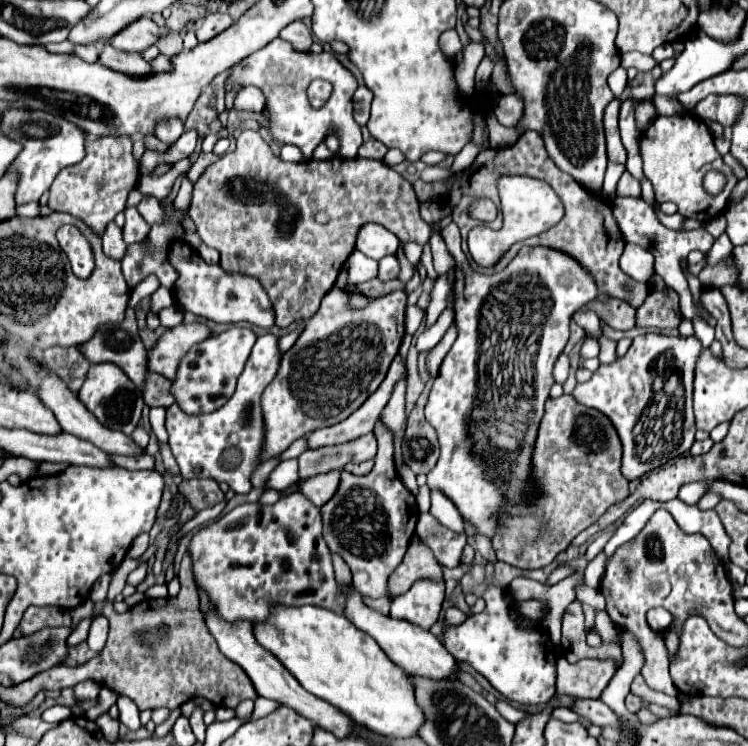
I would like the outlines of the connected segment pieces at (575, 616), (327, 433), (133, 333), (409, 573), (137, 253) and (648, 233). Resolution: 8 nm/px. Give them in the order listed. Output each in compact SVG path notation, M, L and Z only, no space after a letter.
M574 601L566 607L562 617L562 653L570 663L576 663L586 657L612 657L622 663L620 644L606 643L600 647L588 647L586 629L584 629L584 613L580 601Z
M398 355L392 365L390 371L386 375L386 379L382 381L382 385L378 387L376 393L372 393L368 397L368 401L364 401L364 405L360 409L356 409L348 419L340 421L338 425L332 427L324 427L324 429L316 429L312 433L308 433L306 441L308 441L308 449L320 449L320 447L332 447L332 445L342 445L348 441L354 441L366 433L374 431L374 425L380 417L380 411L384 409L384 405L390 399L390 393L396 385L396 381L400 377L404 377L406 367L402 357Z
M128 307L126 311L126 319L122 323L116 325L100 325L96 329L96 333L92 335L90 341L86 341L84 345L78 347L80 353L90 361L90 363L114 363L118 365L136 385L144 385L144 377L146 377L146 359L148 359L148 351L142 345L142 339L138 335L138 327L136 327L136 317L134 311Z
M420 537L410 545L404 561L398 565L398 569L392 573L388 591L390 595L400 595L404 593L416 579L424 577L442 577L442 569L430 551L430 547L424 545Z
M174 207L164 209L174 219L172 225L154 225L148 243L130 245L122 259L122 273L128 285L134 289L146 275L154 273L164 287L172 287L178 279L177 271L167 260L167 251L174 240L174 231L182 225L182 215Z
M616 197L614 199L614 211L616 211L616 221L618 221L626 241L630 241L630 243L646 243L652 249L652 255L656 259L656 263L654 263L656 275L660 275L664 279L664 283L678 293L680 298L679 309L682 317L690 319L690 321L696 319L696 317L702 317L708 325L714 327L716 319L694 305L694 299L692 299L692 293L690 293L688 283L686 283L686 277L682 275L682 269L680 269L680 259L684 259L692 249L708 253L712 243L714 243L714 237L704 227L694 229L694 231L670 231L670 229L664 229L664 225L660 225L660 221L656 221L654 211L650 209L648 203L644 203L642 197Z

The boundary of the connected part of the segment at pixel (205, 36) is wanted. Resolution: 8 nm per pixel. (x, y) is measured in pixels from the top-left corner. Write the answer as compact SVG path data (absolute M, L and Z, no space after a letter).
M208 13L202 23L196 27L196 37L200 43L214 39L218 33L226 31L230 25L234 23L234 19L226 13Z

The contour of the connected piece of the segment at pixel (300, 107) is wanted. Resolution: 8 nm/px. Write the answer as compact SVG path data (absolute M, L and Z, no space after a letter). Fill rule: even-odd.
M278 37L272 43L268 43L264 49L252 53L244 61L240 61L240 65L236 65L232 69L226 89L230 89L234 83L240 83L244 87L256 85L264 91L266 107L272 117L272 121L270 121L272 135L282 143L296 145L302 151L304 161L312 159L316 145L322 139L326 139L328 135L332 135L332 131L330 131L332 127L336 127L334 135L340 137L338 155L344 159L354 159L358 155L358 149L362 145L362 133L360 133L360 125L352 117L352 95L354 95L358 83L356 83L354 75L338 63L334 53L320 53L320 55L302 53L302 51L292 49L290 43L286 43ZM314 79L326 79L334 85L334 91L322 109L312 109L312 105L308 105L306 89L308 89L310 81L314 81Z

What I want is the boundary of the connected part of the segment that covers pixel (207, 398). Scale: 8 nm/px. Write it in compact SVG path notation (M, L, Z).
M232 327L220 335L212 335L196 343L180 361L170 395L186 415L202 415L220 409L236 391L236 381L256 343L256 335L246 327Z

